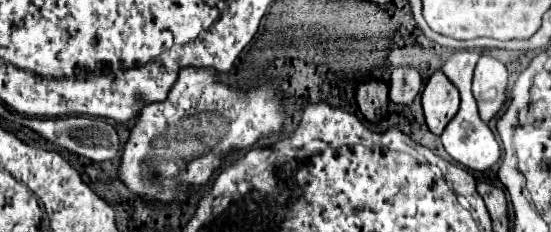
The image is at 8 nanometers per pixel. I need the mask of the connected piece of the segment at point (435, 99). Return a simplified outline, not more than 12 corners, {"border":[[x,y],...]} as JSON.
{"border":[[442,70],[424,86],[426,124],[442,134],[458,112],[460,94]]}

